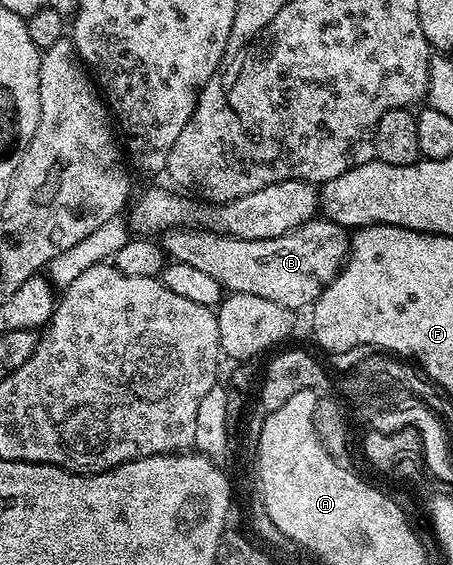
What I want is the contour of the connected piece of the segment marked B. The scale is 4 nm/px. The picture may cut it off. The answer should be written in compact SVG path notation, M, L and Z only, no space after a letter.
M326 218L306 220L301 226L281 234L281 238L264 240L242 240L236 236L220 236L217 232L208 232L198 226L169 228L162 233L161 245L164 253L172 261L194 266L202 273L209 274L209 277L215 278L221 288L228 293L257 294L257 298L269 298L269 302L277 302L292 310L300 310L299 308L303 307L306 309L314 305L319 295L334 282L335 276L347 263L347 253L351 251L348 229Z

